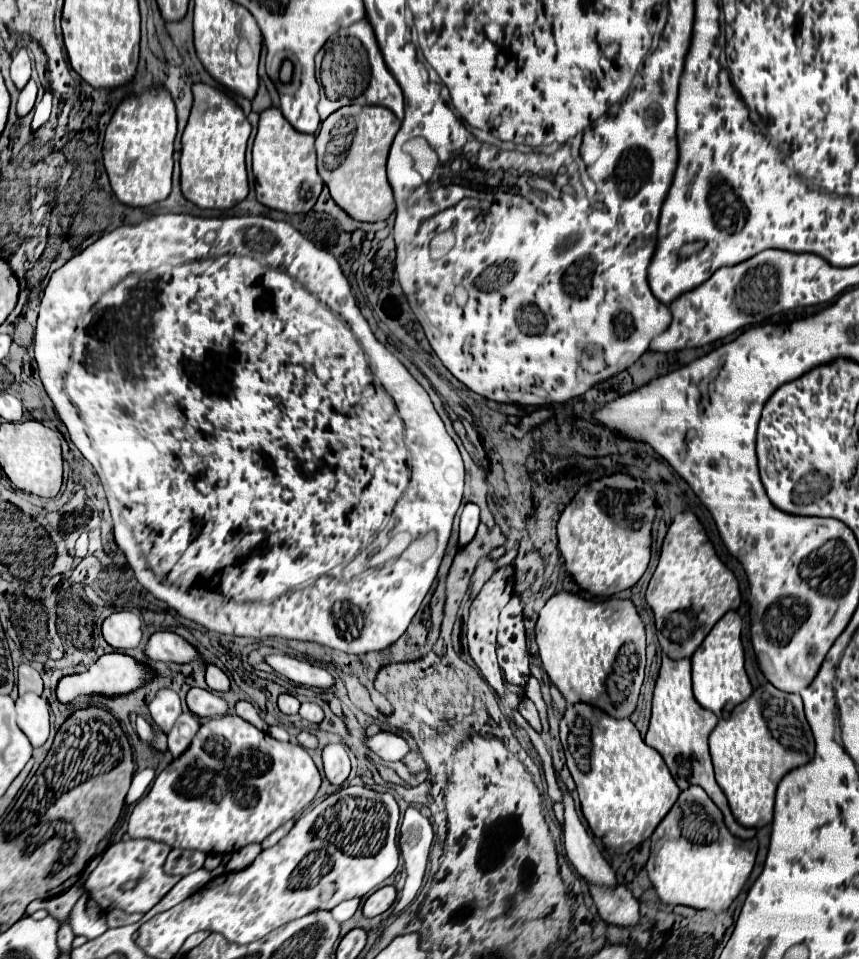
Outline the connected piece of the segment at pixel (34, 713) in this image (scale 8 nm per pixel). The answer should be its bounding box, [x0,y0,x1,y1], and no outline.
[16,693,50,747]

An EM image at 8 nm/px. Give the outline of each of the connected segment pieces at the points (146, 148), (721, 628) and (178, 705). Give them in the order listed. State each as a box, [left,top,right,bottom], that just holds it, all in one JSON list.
[[104,87,177,207],[692,611,752,717],[150,689,182,733]]

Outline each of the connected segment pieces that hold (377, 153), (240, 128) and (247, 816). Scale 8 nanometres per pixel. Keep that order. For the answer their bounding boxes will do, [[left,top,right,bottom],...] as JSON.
[[326,105,400,221],[180,85,250,209],[128,715,320,855]]

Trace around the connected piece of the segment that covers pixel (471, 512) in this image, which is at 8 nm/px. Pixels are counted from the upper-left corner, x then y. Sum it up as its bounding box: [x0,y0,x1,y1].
[458,503,480,547]

